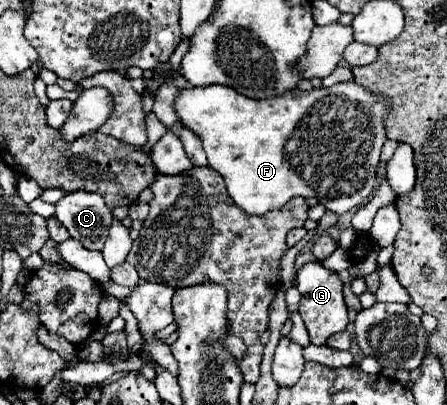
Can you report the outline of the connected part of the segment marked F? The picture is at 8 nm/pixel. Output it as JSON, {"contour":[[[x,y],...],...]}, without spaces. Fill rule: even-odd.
{"contour":[[[339,83],[329,89],[293,91],[271,99],[249,99],[225,85],[183,87],[175,97],[175,113],[183,127],[191,129],[203,143],[209,167],[215,169],[227,185],[231,199],[249,215],[263,215],[283,207],[293,197],[317,197],[319,203],[343,215],[363,205],[377,187],[377,165],[385,137],[383,117],[389,103],[385,97],[371,95],[353,83]],[[307,115],[307,129],[299,129]]]}

